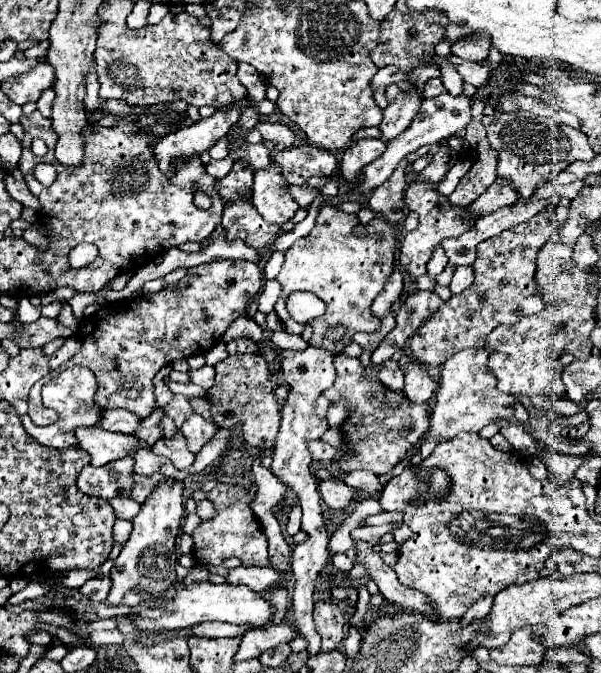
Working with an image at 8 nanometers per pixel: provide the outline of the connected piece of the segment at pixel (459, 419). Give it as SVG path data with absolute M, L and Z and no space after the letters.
M487 348L461 350L443 364L439 390L435 394L437 402L435 402L435 408L431 414L431 424L427 430L429 436L435 436L437 440L451 440L461 430L479 432L493 418L509 420L513 416L513 406L517 404L517 400L513 396L497 390L497 380L493 378L491 370L487 368L487 358L489 358Z

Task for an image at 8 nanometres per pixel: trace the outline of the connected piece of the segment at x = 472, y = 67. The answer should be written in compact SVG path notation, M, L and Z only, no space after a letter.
M453 54L445 56L445 60L449 60L449 62L455 66L455 70L463 76L463 80L465 80L467 84L473 84L475 88L479 88L481 84L485 84L487 78L489 78L489 68L487 68L485 64L467 62L467 60L457 58L457 56L453 56Z

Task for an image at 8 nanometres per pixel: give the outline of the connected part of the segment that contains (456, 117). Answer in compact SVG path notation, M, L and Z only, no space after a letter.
M445 92L445 94L437 96L437 98L423 100L417 116L411 122L411 126L405 132L401 132L397 138L393 138L393 142L387 144L385 154L381 154L381 158L377 158L377 162L371 162L365 168L365 174L361 174L361 182L357 182L357 186L353 186L353 190L361 192L361 194L367 194L367 192L375 190L377 186L381 186L393 174L393 170L397 168L397 164L409 152L415 152L415 150L419 150L425 144L437 144L441 140L449 140L459 130L463 130L469 122L471 122L471 98L467 98L463 94L461 96L451 96L451 94Z

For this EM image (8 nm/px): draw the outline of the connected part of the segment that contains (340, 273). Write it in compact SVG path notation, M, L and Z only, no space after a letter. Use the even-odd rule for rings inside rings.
M321 204L315 228L305 238L299 238L285 252L285 262L281 266L281 272L277 274L277 282L281 284L281 296L277 300L277 316L285 324L285 332L295 336L301 336L303 332L303 324L295 322L291 314L283 314L285 300L289 298L289 294L299 290L313 292L317 298L325 302L327 312L309 322L309 326L313 328L313 336L309 344L317 348L325 348L331 354L343 352L343 348L353 340L355 332L375 332L379 328L381 320L373 316L371 304L375 296L385 288L385 280L393 272L393 264L395 264L395 246L397 246L395 228L383 218L373 218L369 224L365 224L365 234L355 236L353 230L359 224L361 222L355 214L345 214L343 210ZM377 232L385 236L381 242L375 240ZM339 324L345 326L347 332L337 344L333 344L325 338L325 330Z

